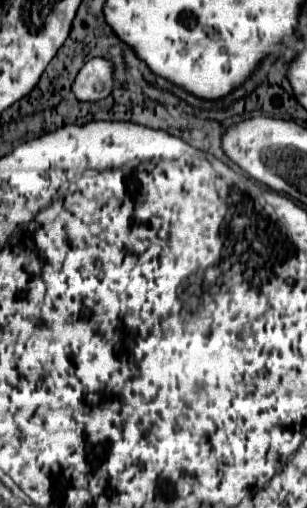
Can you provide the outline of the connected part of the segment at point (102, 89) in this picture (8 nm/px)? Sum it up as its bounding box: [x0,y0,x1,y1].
[72,58,114,102]

